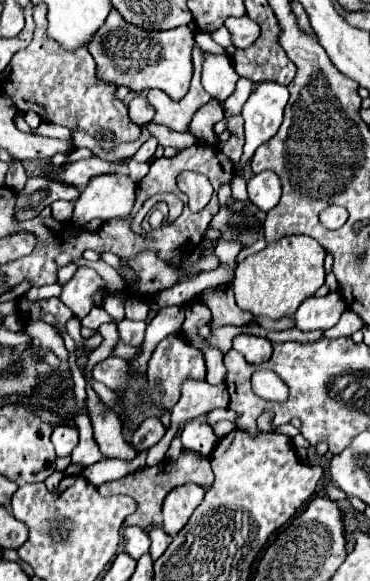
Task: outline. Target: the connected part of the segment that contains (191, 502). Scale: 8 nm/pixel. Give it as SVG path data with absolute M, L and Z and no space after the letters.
M183 484L167 494L163 502L163 528L167 534L177 536L177 532L187 524L193 510L203 500L205 490L195 484Z

